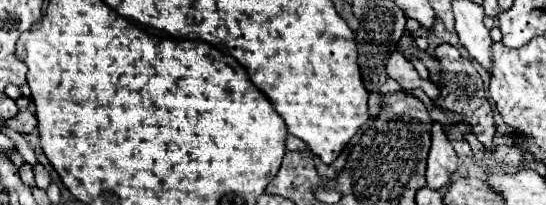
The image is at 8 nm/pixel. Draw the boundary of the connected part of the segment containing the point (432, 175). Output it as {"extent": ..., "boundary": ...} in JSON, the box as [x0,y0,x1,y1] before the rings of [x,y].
{"extent":[426,123,456,189],"boundary":[[[440,123],[432,125],[432,147],[428,155],[426,185],[440,189],[450,181],[450,175],[456,171],[456,151],[452,149]]]}

